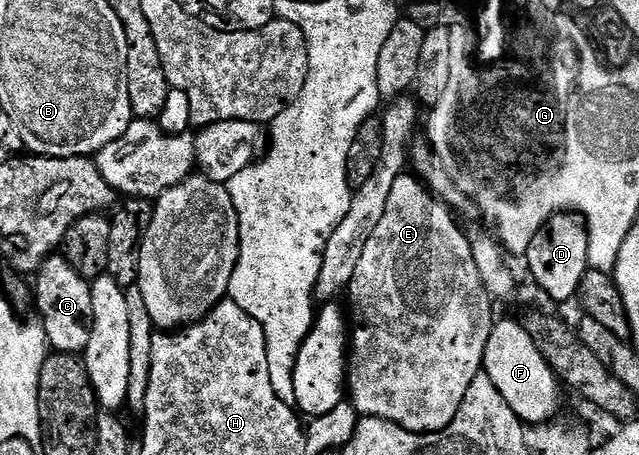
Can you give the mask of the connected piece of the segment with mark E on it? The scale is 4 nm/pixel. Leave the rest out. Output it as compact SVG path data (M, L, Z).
M408 172L394 180L390 200L386 200L386 213L382 215L378 228L374 228L374 236L366 240L366 248L362 248L362 260L358 260L358 268L354 271L354 280L350 280L348 285L346 299L348 298L349 304L352 305L352 314L350 310L350 353L346 371L346 394L360 416L393 422L411 430L413 434L436 436L449 429L452 423L461 417L466 392L470 392L470 384L474 384L474 380L482 372L486 344L490 340L490 332L494 325L494 317L492 318L494 302L482 284L478 264L472 255L472 245L468 243L468 234L460 231L460 226L452 219L451 212L442 203L435 202L424 191L424 186L419 181L423 182Z

